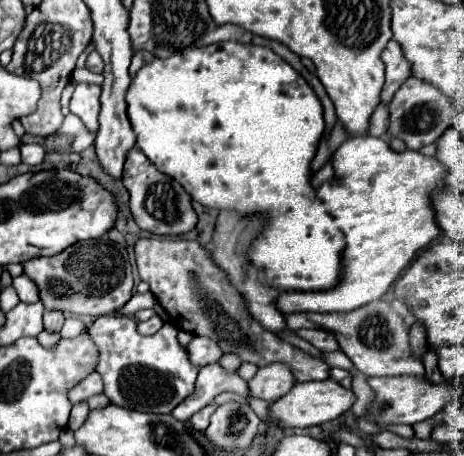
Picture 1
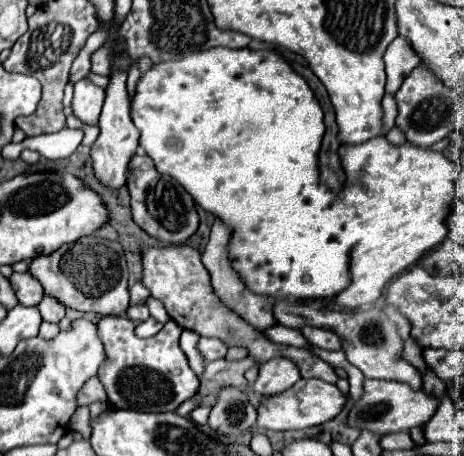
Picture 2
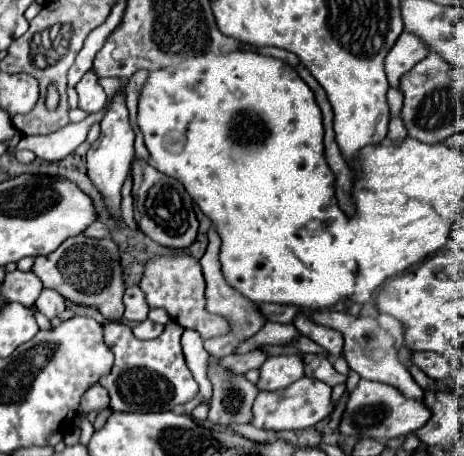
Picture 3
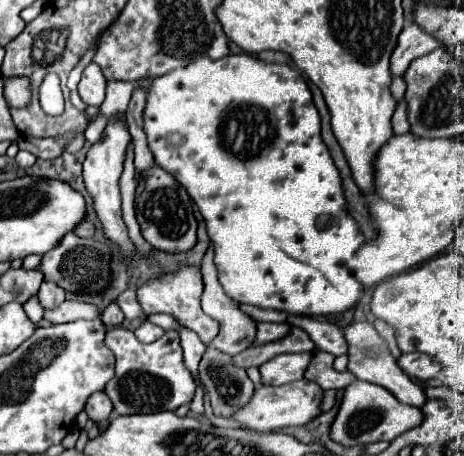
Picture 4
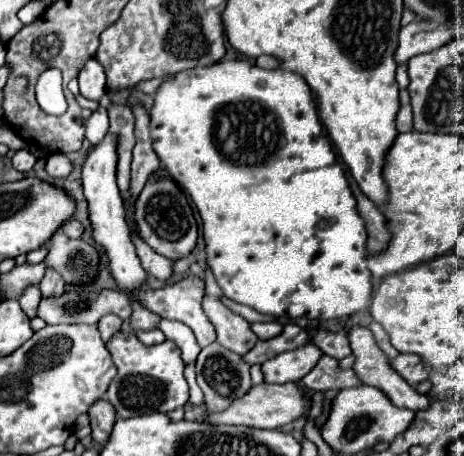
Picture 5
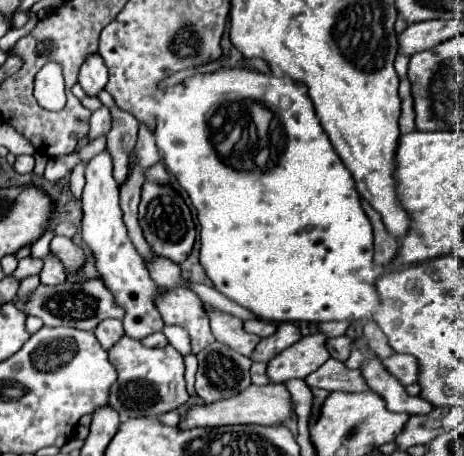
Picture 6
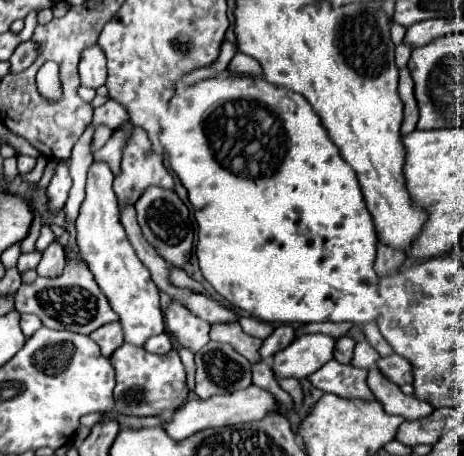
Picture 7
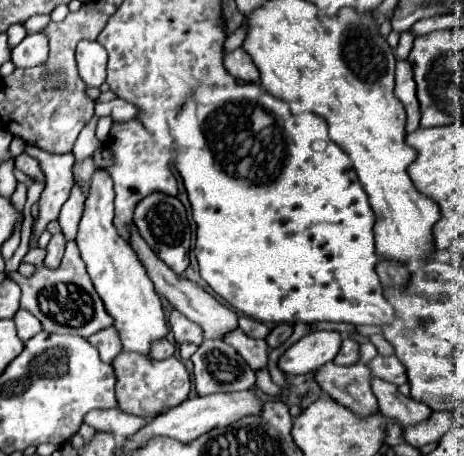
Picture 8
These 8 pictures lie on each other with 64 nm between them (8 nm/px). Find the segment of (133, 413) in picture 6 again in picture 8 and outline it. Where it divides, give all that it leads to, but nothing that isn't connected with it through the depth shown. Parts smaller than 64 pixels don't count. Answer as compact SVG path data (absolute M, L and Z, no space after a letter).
M122 352L114 360L114 370L116 370L116 398L118 398L118 408L140 416L140 418L154 418L162 412L166 412L170 406L180 404L182 400L188 398L190 394L190 374L186 366L178 358L168 358L168 360L148 360L146 356L136 356L134 352Z

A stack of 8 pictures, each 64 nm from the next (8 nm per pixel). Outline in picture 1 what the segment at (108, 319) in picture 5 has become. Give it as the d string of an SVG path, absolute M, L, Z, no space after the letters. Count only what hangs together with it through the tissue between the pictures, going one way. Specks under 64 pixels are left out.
M106 236L76 242L74 246L48 258L28 260L24 262L24 274L38 284L44 308L90 316L118 312L132 298L134 286L126 246L116 244Z

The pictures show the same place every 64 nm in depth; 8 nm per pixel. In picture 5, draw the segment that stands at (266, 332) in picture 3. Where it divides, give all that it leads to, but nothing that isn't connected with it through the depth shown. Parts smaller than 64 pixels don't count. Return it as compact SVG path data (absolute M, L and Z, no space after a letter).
M258 322L258 324L250 324L250 328L252 328L252 332L254 332L260 340L264 340L264 338L268 340L268 338L280 334L282 324L280 324L280 322Z

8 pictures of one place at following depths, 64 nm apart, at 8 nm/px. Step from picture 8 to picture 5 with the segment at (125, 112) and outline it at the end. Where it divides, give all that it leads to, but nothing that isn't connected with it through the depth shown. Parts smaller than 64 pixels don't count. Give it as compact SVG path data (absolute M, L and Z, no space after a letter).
M98 108L86 120L86 138L90 140L90 144L98 144L106 134L108 134L108 112L106 108Z

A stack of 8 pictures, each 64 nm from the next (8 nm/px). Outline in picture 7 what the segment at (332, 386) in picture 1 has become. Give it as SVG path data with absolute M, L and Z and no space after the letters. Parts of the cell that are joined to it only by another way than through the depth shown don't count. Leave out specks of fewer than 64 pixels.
M258 386L244 388L240 392L232 394L222 394L222 396L210 396L206 400L188 400L182 404L160 428L168 436L178 436L178 440L186 440L188 436L194 436L196 432L208 430L208 428L222 428L222 426L234 426L240 422L252 422L252 420L262 420L270 410L278 410L278 402L274 396Z

